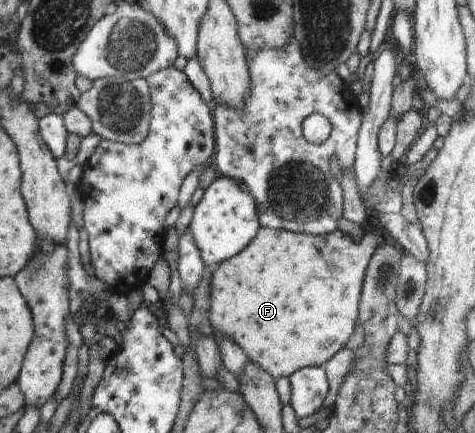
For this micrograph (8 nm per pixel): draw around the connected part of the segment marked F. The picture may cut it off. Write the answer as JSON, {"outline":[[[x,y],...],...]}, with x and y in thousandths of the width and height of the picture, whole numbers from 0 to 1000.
{"outline":[[[783,508],[771,515],[762,529],[766,533],[762,550],[745,554],[739,543],[714,531],[691,540],[691,545],[661,545],[644,538],[611,536],[608,531],[552,524],[541,545],[497,594],[482,596],[480,603],[467,603],[463,612],[446,621],[440,739],[451,771],[463,771],[501,792],[516,808],[524,831],[547,843],[562,861],[575,866],[577,875],[611,871],[636,848],[678,848],[707,813],[737,799],[737,781],[745,781],[745,762],[754,762],[754,748],[760,741],[760,688],[768,665],[771,630],[777,605],[794,577],[794,566],[804,554],[798,527]]]}

